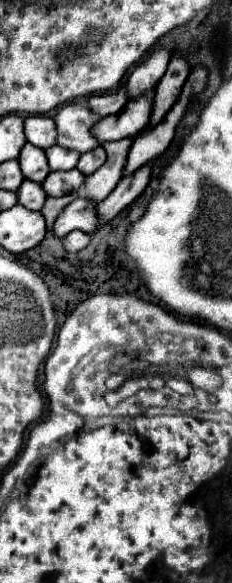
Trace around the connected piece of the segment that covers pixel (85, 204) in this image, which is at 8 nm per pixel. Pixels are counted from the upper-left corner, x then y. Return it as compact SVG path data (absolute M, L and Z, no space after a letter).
M78 198L74 202L70 202L62 214L58 216L58 220L54 222L52 234L58 238L64 238L70 230L84 230L88 234L92 234L94 230L98 230L98 218L94 212L94 202L86 200L86 198Z

